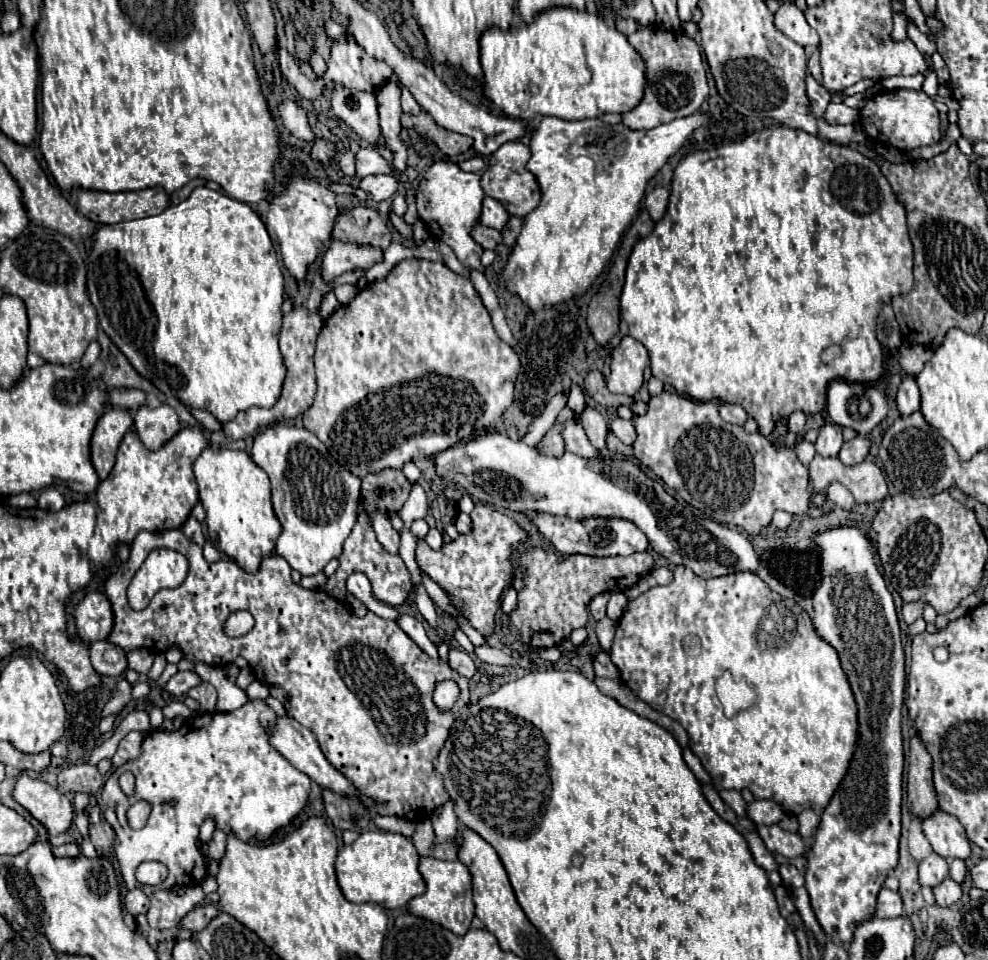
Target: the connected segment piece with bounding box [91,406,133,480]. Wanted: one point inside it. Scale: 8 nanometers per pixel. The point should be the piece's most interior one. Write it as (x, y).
(115, 423)

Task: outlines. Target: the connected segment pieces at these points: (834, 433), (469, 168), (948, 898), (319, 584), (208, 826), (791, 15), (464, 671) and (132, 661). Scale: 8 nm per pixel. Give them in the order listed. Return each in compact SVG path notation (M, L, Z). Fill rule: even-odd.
M825 424L819 432L819 438L815 442L815 448L821 456L837 456L843 444L841 428L835 424Z
M474 157L459 164L460 168L465 172L478 172L486 168L486 161L480 157Z
M945 878L939 886L933 888L933 892L935 892L935 898L937 898L939 906L951 906L951 904L959 902L961 896L963 896L961 886L957 882L953 882L951 878Z
M321 571L313 576L302 577L299 585L305 589L324 589L327 577Z
M207 820L200 828L199 840L201 842L201 851L203 852L203 855L207 855L208 845L214 830L215 824L213 824L213 820Z
M781 4L775 12L775 28L799 46L819 46L817 32L807 24L805 14L795 4Z
M449 652L449 664L453 666L453 670L457 670L461 676L471 678L475 674L475 666L473 666L473 658L467 656L467 652Z
M145 648L131 650L127 654L127 658L129 658L129 668L133 668L139 674L147 674L151 670L151 666L153 666L153 654L149 650L145 650Z

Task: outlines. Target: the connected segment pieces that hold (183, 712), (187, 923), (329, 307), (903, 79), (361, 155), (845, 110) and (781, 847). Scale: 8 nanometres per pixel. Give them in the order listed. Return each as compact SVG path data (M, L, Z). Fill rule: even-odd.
M171 700L163 706L163 714L165 714L165 718L177 718L177 716L189 718L193 714L193 710L189 710L181 700Z
M203 904L203 906L197 906L197 908L193 908L187 916L183 916L181 920L179 920L179 926L181 928L187 928L189 932L201 932L209 922L211 922L211 918L215 918L217 916L217 912L219 912L219 908L217 906L213 906L213 904Z
M329 292L329 294L325 294L323 296L323 300L321 300L321 304L319 304L319 312L321 312L321 318L323 320L327 320L335 310L339 308L339 302L335 300L335 296Z
M917 74L917 76L893 76L885 79L885 82L881 82L887 90L895 90L895 88L913 88L913 90L919 90L921 84L923 84L923 74Z
M371 146L357 152L357 176L363 178L369 174L391 174L391 166L387 164L387 160Z
M833 100L825 110L825 120L827 124L853 124L857 120L857 110Z
M757 826L759 836L763 838L769 852L783 854L787 858L803 856L809 848L805 846L805 840L799 834L791 834L779 826Z

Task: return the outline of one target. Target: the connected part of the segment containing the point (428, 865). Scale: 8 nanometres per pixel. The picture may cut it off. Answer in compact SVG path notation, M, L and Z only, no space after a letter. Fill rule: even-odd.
M419 856L419 872L425 880L427 890L425 890L425 894L409 900L409 912L419 918L441 924L443 928L451 930L457 936L465 936L465 932L469 930L471 920L475 916L475 906L473 906L473 898L471 898L471 874L467 870L467 866L461 864L459 860L443 862L443 860L435 860L429 856Z

